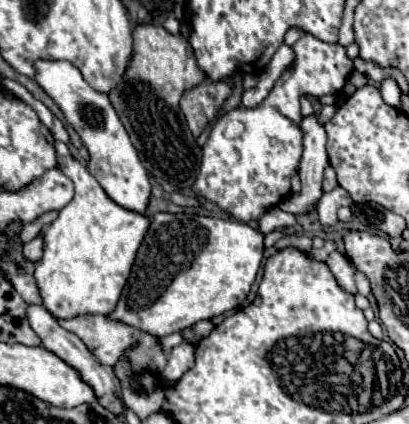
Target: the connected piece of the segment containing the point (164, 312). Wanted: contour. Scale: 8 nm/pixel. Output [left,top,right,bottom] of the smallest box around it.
[106,214,264,338]

